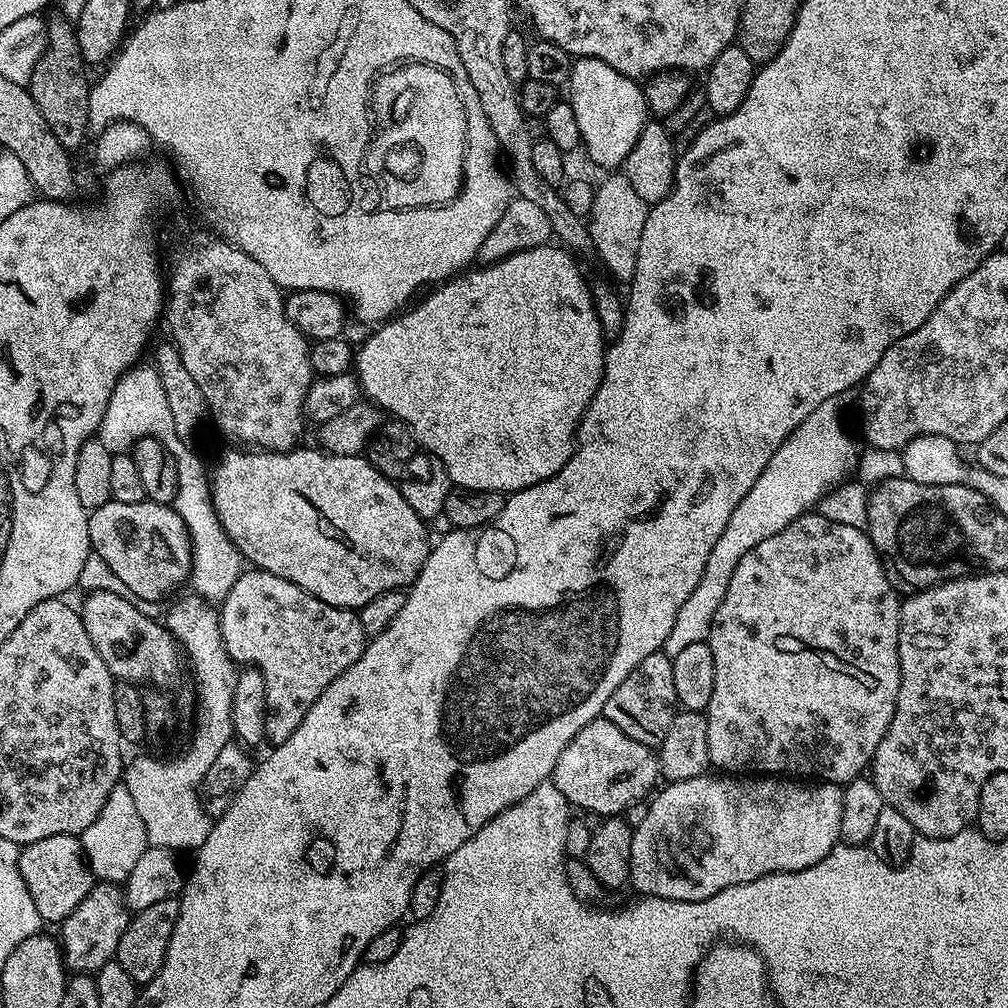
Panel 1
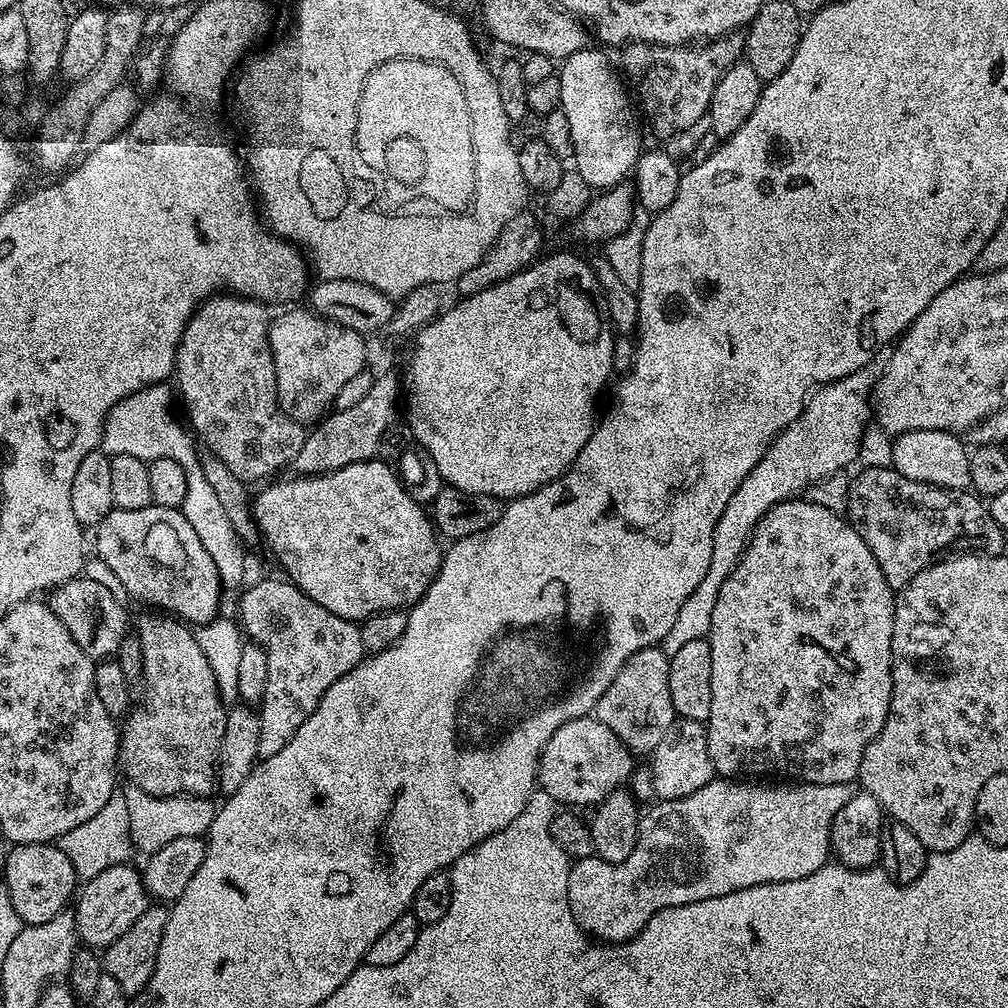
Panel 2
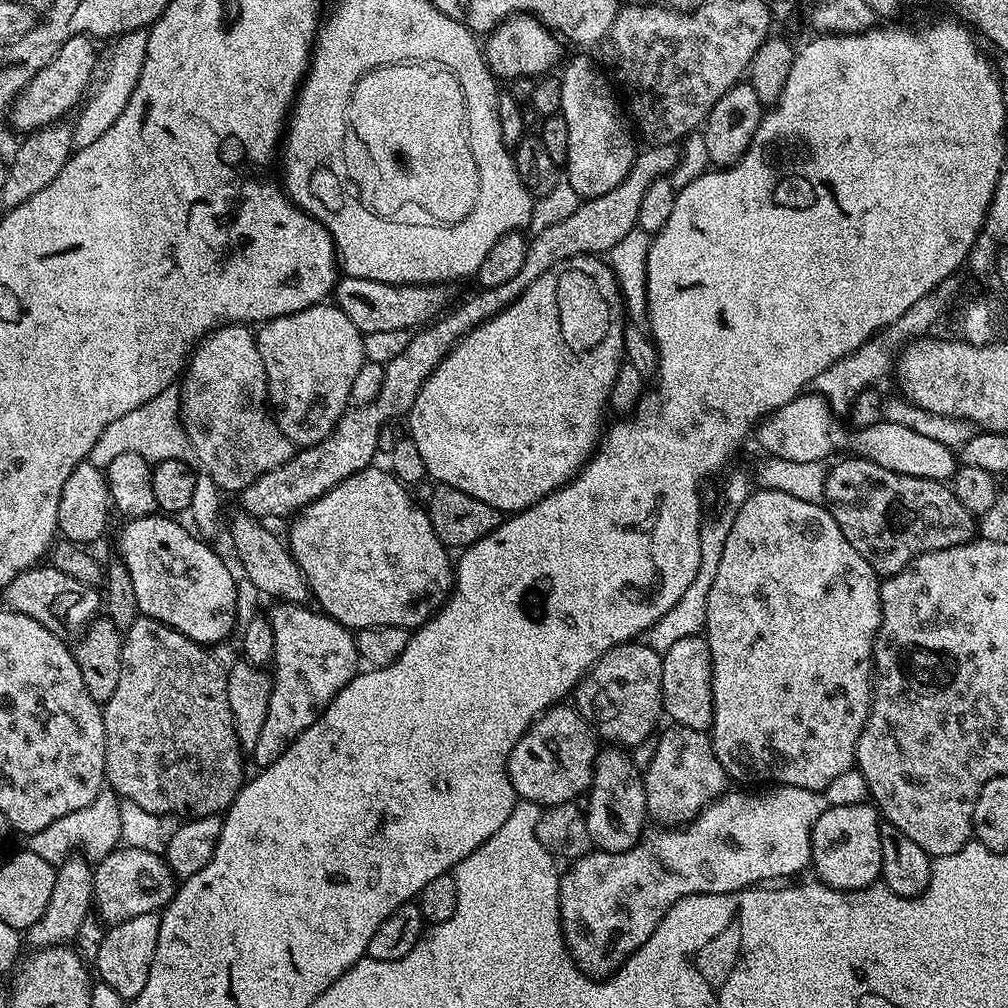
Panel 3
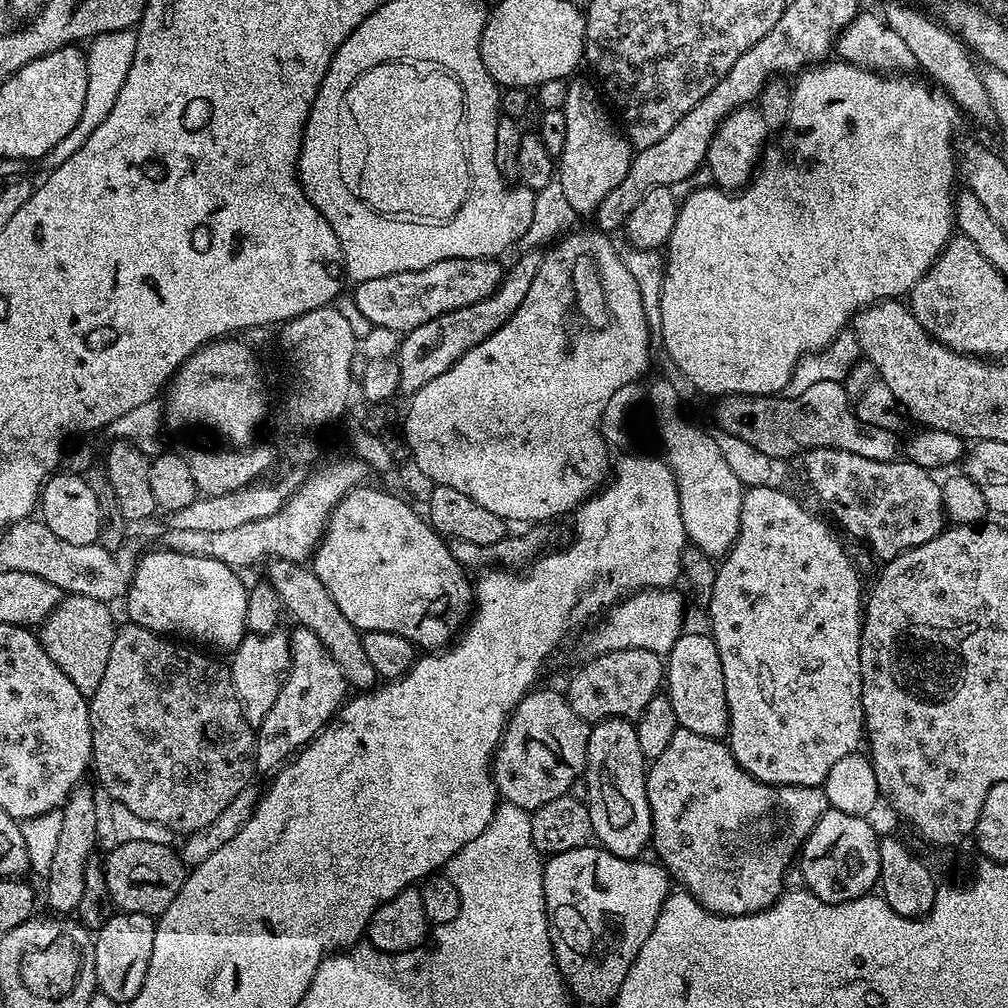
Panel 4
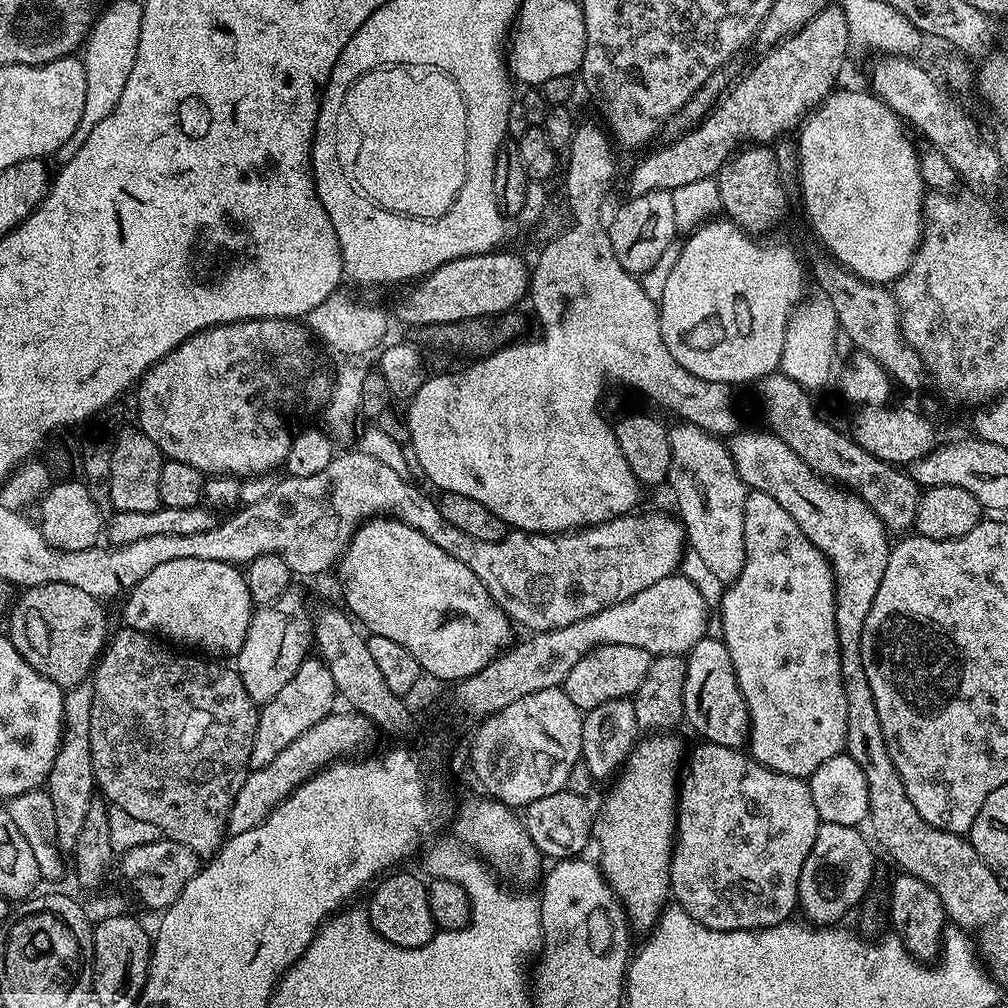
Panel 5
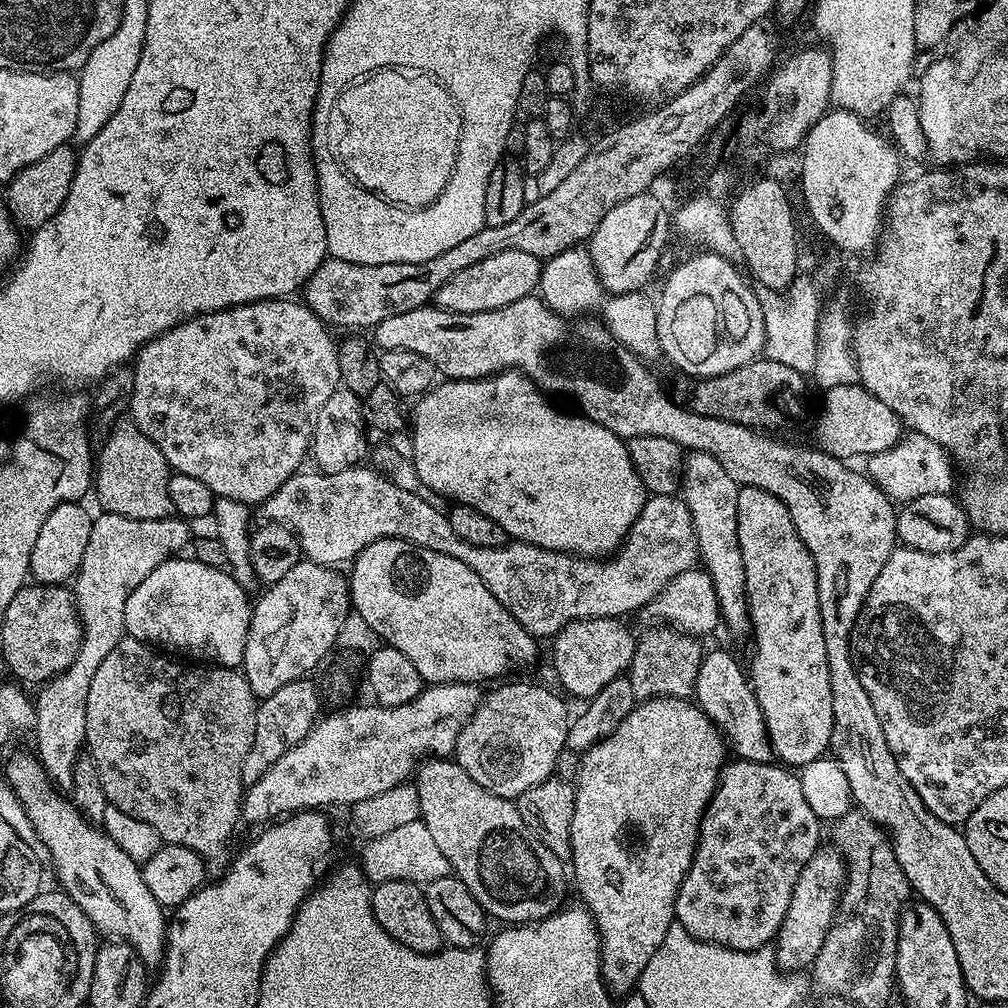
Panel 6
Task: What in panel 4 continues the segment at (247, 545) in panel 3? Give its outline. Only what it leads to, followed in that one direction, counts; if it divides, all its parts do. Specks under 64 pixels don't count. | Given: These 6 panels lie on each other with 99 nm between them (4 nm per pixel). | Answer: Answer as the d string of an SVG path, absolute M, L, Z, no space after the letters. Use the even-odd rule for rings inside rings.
M273 560L267 568L267 583L278 590L278 598L282 598L285 613L289 617L292 615L299 627L314 630L314 635L326 646L326 650L330 650L330 656L334 658L334 662L338 662L338 668L353 689L371 689L377 683L378 677L374 666L370 666L370 658L366 658L366 650L362 650L362 633L354 627L350 618L346 618L346 614L342 614L342 610L338 610L334 598L330 598L326 586L318 582L311 567L289 560Z

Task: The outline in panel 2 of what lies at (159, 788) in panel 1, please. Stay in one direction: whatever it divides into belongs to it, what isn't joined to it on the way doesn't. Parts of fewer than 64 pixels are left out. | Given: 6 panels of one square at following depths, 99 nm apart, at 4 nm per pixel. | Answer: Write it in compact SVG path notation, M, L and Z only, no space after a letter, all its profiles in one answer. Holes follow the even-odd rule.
M128 784L123 794L126 811L130 814L132 847L137 853L151 854L162 850L162 846L166 846L166 842L174 842L174 838L203 837L216 817L217 805L211 804L213 801L207 796L155 796L146 794L146 790L133 784Z

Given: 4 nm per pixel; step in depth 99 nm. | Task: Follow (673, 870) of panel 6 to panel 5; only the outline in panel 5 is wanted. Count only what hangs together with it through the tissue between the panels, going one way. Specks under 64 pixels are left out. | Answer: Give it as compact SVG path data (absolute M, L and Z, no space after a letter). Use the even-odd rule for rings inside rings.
M652 734L647 738L641 739L636 747L632 749L628 759L624 762L624 767L620 769L618 775L615 777L612 789L608 792L608 797L604 800L604 805L601 806L600 812L598 808L598 815L594 820L594 844L600 847L600 860L598 859L598 867L604 881L612 887L612 892L619 898L620 904L624 907L624 913L628 915L629 925L633 929L636 928L641 934L647 933L649 930L655 928L656 921L660 919L660 913L664 911L666 905L670 900L670 885L668 879L670 878L670 861L672 861L672 846L676 839L676 802L678 799L678 769L682 764L682 756L680 760L680 740L676 734Z

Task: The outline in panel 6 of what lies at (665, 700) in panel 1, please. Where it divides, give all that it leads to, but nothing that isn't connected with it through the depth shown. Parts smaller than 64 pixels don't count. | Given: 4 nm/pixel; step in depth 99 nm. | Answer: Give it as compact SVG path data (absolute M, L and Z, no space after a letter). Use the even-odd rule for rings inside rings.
M614 616L572 620L551 637L552 664L560 679L559 687L569 697L581 696L581 701L587 702L594 694L598 694L598 690L602 690L602 686L610 686L610 682L627 673L634 658L637 637L634 632L632 636L631 630L624 623L623 619Z

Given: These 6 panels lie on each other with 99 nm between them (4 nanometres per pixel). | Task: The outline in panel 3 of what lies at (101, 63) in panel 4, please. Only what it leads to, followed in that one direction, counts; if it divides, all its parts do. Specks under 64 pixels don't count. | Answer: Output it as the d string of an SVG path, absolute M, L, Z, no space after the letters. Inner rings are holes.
M139 28L136 31L125 32L117 37L110 66L104 78L91 89L83 106L79 109L78 120L72 126L72 145L75 149L82 146L90 146L95 139L100 138L118 120L122 114L126 102L130 100L134 86L137 85L138 75L142 72L145 64L146 42L148 41L147 29Z

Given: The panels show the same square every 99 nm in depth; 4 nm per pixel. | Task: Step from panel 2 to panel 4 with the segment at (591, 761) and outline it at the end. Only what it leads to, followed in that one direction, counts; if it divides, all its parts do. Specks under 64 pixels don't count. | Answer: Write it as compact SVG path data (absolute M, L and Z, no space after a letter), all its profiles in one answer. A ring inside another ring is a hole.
M533 690L528 693L528 695L522 698L522 702L518 702L518 706L512 712L511 716L508 717L508 724L504 727L504 736L500 739L500 744L496 748L496 754L492 757L492 780L496 783L497 793L504 800L509 800L514 802L514 806L522 806L523 808L529 810L535 810L546 806L546 802L554 802L554 798L559 796L569 795L572 783L576 779L581 779L582 773L585 771L586 765L588 763L588 734L590 731L589 725L584 719L582 719L578 714L574 714L574 710L570 705L568 705L567 699L563 695L560 696L556 692L540 692L541 690Z

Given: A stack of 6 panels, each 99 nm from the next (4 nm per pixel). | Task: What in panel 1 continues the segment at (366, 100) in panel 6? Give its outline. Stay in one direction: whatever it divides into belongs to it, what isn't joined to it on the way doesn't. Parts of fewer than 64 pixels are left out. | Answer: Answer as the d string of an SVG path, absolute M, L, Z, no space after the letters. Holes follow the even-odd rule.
M419 62L405 63L381 75L375 81L374 96L388 106L395 96L402 95L407 88L412 91L413 100L412 105L407 105L403 126L400 130L385 134L381 140L377 140L376 146L404 148L404 205L407 208L434 208L448 204L460 193L460 186L464 183L464 154L468 147L468 115L464 103L458 94L456 83L447 72L432 64Z

